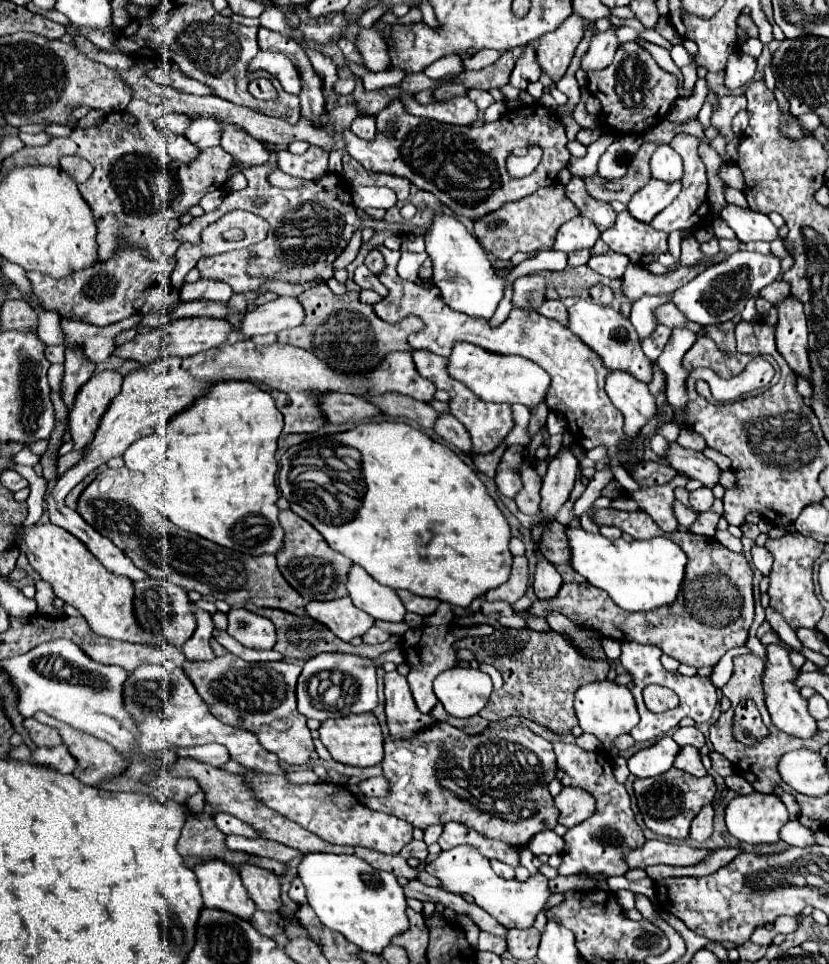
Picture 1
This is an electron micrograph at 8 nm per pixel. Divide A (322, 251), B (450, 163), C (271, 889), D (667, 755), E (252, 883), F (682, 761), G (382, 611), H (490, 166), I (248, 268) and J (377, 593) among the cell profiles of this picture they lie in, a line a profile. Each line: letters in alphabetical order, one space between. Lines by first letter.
A I
B H
C E
D
F
G J

